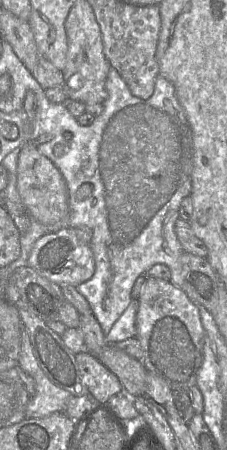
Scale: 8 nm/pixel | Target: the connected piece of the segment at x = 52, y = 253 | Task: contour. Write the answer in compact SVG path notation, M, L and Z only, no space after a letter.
M68 226L57 232L43 235L32 248L28 267L59 286L72 285L77 287L89 280L95 271L93 251L90 245L83 244L78 240L75 229Z

